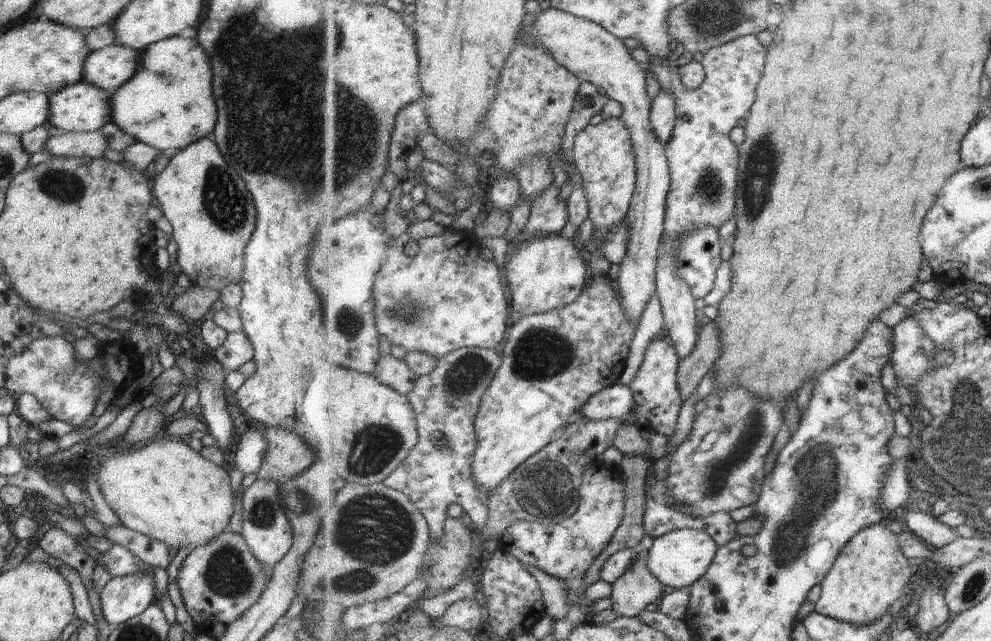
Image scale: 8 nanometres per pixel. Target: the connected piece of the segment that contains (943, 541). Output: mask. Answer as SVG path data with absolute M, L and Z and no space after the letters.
M929 510L927 512L905 511L903 526L936 549L946 547L960 537L955 527L941 522L938 516L934 516Z

